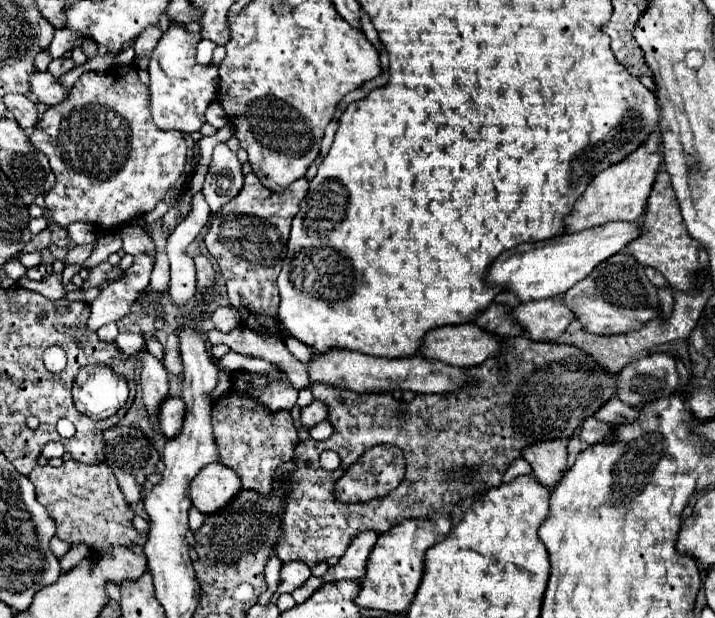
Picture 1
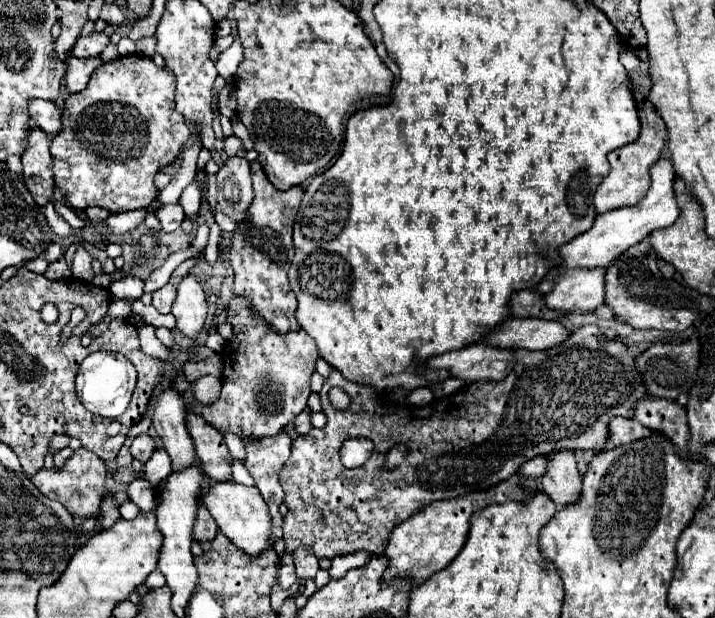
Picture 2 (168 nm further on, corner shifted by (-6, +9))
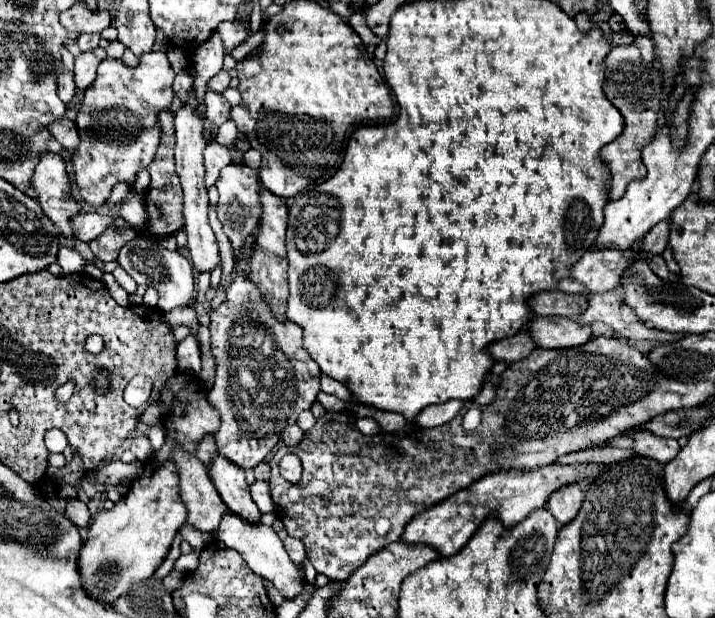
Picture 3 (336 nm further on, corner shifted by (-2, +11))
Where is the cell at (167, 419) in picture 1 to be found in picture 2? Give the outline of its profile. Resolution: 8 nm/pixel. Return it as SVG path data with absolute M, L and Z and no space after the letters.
M187 409L187 431L193 439L195 453L203 463L203 471L215 481L227 481L231 477L231 455L221 433L211 427L201 415Z

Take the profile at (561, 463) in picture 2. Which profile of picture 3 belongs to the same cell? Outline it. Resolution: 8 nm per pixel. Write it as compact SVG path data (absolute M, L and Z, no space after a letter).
M569 485L567 489L559 489L559 493L551 495L551 501L547 503L549 513L557 519L557 523L565 525L575 519L575 513L579 513L583 505L583 491L579 485Z

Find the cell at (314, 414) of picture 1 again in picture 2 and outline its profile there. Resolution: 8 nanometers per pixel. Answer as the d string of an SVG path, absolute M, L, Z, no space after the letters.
M309 407L305 411L301 411L299 417L295 417L295 429L297 429L297 433L309 433L313 429L313 425L311 425L311 409Z

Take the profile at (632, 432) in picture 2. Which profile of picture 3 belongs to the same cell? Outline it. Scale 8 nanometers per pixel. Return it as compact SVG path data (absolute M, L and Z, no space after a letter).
M639 433L639 437L633 437L633 439L635 439L635 451L639 451L639 455L651 457L651 459L659 461L661 465L675 459L681 449L675 439L651 437L651 433Z

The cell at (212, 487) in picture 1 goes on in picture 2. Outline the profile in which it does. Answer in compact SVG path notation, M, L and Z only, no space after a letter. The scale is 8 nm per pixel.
M211 481L209 489L203 493L203 503L207 505L209 513L217 521L219 531L225 533L245 553L259 555L261 551L273 545L269 537L271 517L257 487L245 487L235 481Z

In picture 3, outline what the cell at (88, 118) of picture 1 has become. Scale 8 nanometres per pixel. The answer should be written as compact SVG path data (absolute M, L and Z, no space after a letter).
M163 51L145 53L135 69L111 57L99 65L97 79L85 89L85 101L75 121L81 143L71 159L79 193L87 205L101 207L117 181L131 183L137 171L153 161L161 137L157 113L171 107L173 77L175 73Z

